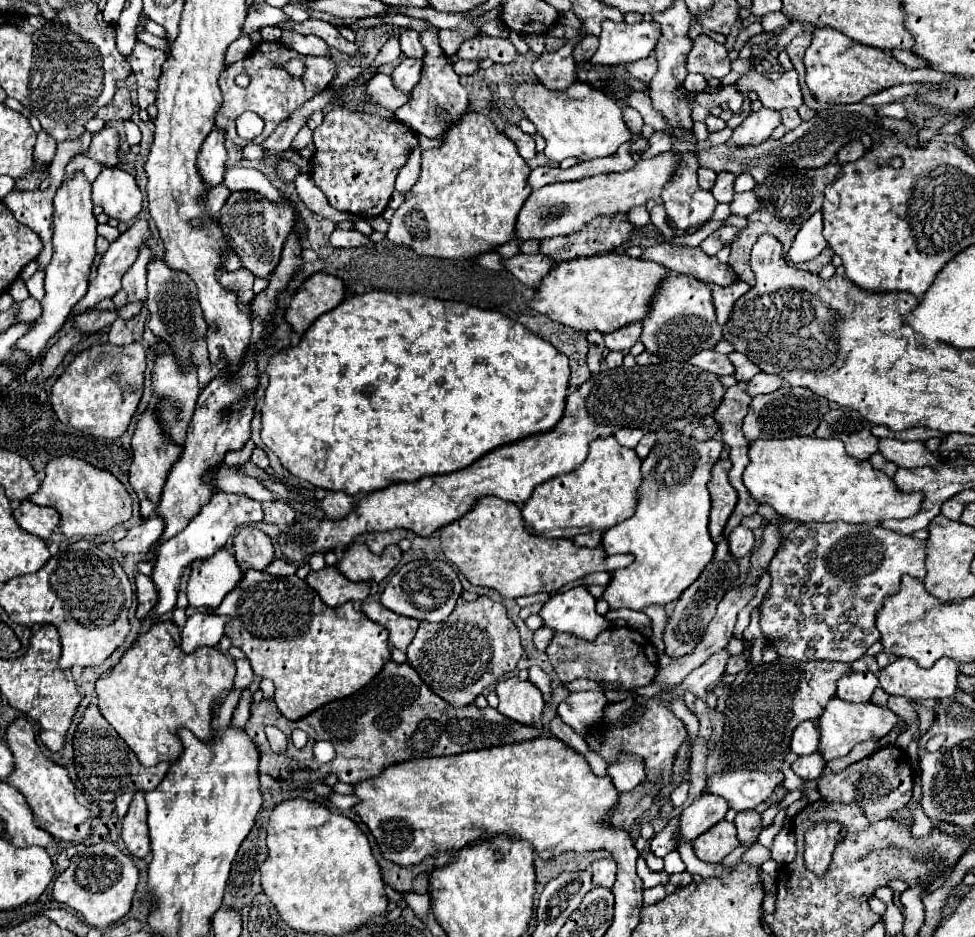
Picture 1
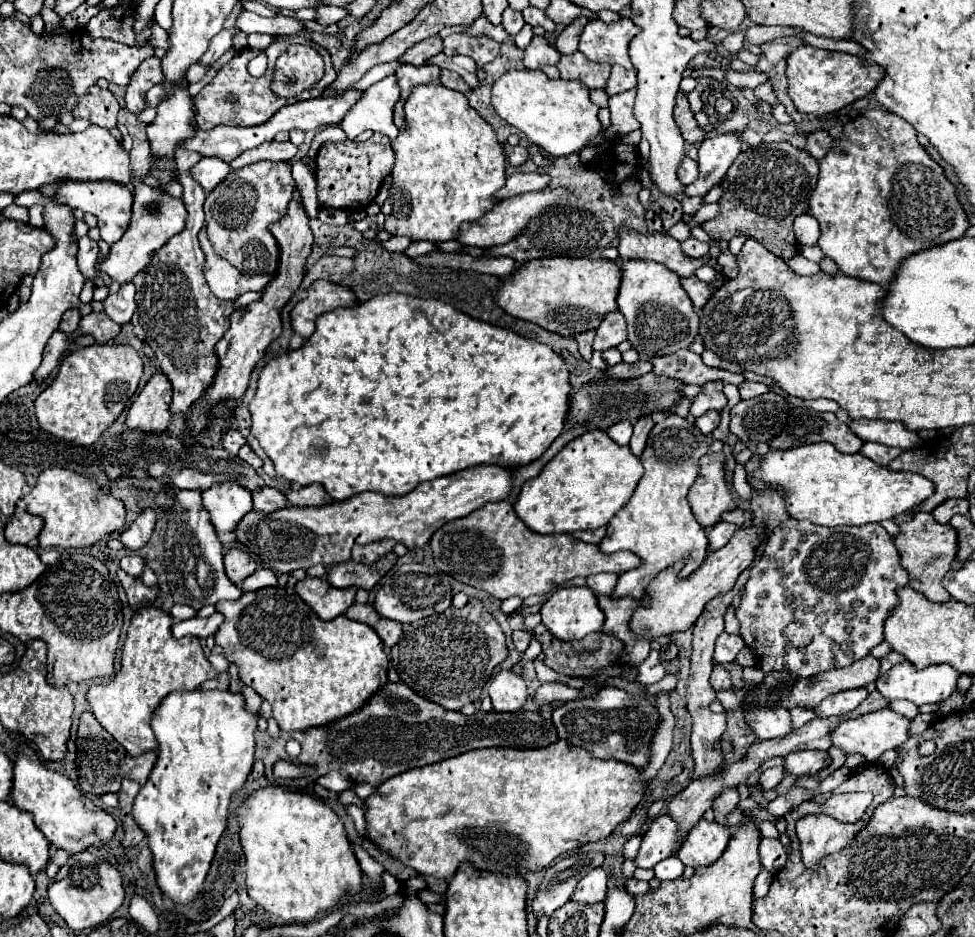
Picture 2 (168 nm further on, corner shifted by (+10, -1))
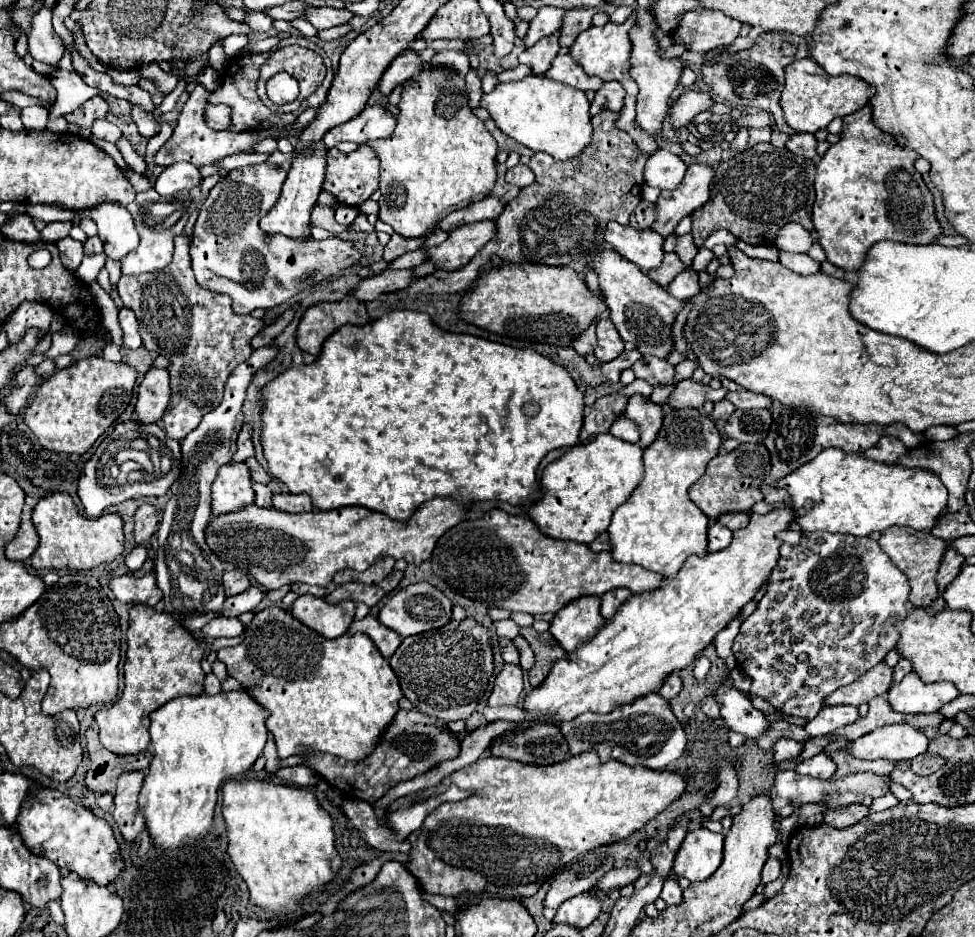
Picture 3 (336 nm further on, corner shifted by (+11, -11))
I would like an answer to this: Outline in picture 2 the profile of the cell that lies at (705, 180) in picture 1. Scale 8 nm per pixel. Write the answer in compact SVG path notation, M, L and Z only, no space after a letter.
M690 157L682 159L682 163L678 165L678 179L680 179L680 183L688 185L688 183L692 183L696 177L698 177L698 165L696 165L696 161L692 161Z

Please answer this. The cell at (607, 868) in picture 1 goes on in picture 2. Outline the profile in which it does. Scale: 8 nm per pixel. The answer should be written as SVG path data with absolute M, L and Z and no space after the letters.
M602 867L590 871L584 879L580 879L578 887L574 889L570 901L582 903L582 905L594 905L606 899L606 891L608 891L608 875Z

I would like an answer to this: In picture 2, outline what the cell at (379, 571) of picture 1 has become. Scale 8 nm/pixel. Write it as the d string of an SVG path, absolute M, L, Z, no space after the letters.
M390 553L390 555L384 555L374 567L366 567L362 563L354 563L354 561L348 561L348 563L340 563L340 565L334 565L330 571L328 571L328 583L332 587L362 587L366 591L370 591L390 569L392 565L396 563L398 555L396 553Z

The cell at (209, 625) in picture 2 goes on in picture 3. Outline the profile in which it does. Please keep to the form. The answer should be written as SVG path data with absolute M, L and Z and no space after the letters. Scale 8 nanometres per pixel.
M215 617L211 623L207 623L201 629L201 635L205 639L217 639L217 637L237 637L243 633L243 623L233 617Z

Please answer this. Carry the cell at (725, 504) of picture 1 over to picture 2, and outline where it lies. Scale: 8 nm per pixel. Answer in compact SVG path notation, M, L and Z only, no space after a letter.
M706 453L700 459L700 475L688 491L688 503L702 527L712 527L724 511L738 507L736 493L728 487L724 453Z

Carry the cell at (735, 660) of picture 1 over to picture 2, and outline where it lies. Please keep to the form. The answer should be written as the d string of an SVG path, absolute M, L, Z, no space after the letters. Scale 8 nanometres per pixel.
M714 667L712 671L712 677L710 677L710 687L714 691L722 691L722 689L730 689L730 673L722 667Z

